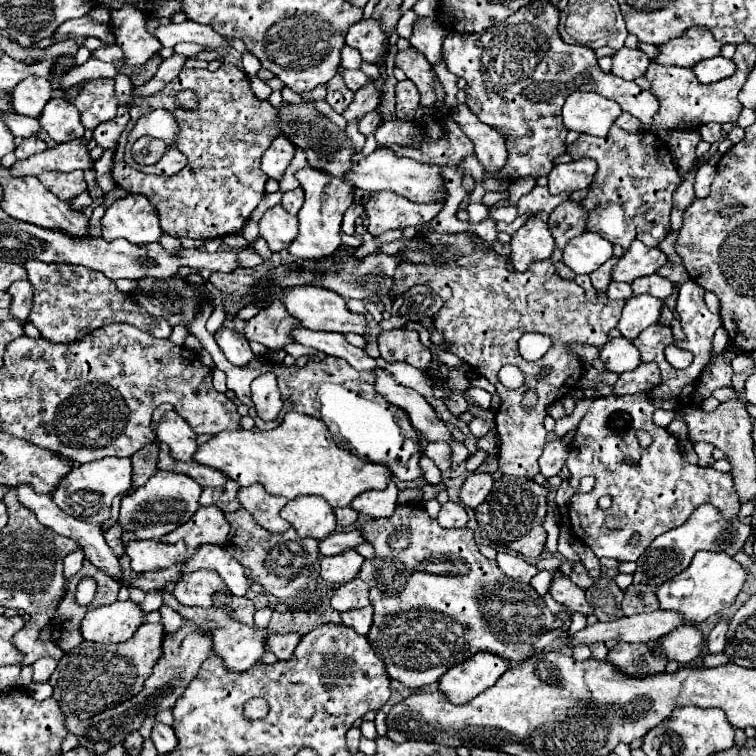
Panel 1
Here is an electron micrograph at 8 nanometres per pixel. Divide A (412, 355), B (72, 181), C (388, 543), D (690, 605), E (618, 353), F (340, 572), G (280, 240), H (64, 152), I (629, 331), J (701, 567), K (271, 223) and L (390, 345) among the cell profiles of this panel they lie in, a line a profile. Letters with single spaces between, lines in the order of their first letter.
A L
B
C
D J
E
F
G K
H
I

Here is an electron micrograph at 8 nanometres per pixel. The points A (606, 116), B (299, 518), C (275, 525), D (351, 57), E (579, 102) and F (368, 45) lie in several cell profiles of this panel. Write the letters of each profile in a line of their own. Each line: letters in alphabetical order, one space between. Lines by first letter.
A E
B
C
D
F

